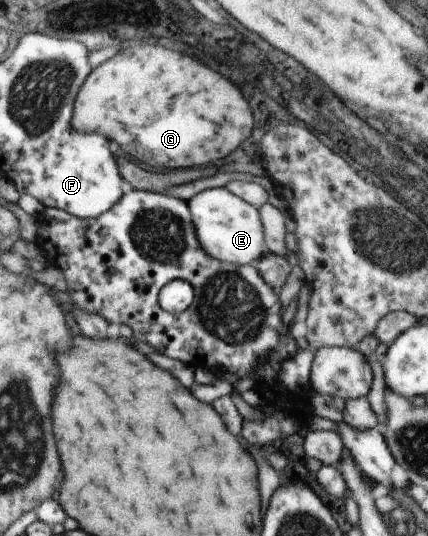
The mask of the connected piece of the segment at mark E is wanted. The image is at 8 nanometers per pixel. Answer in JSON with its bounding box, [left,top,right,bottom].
[188,187,265,265]

